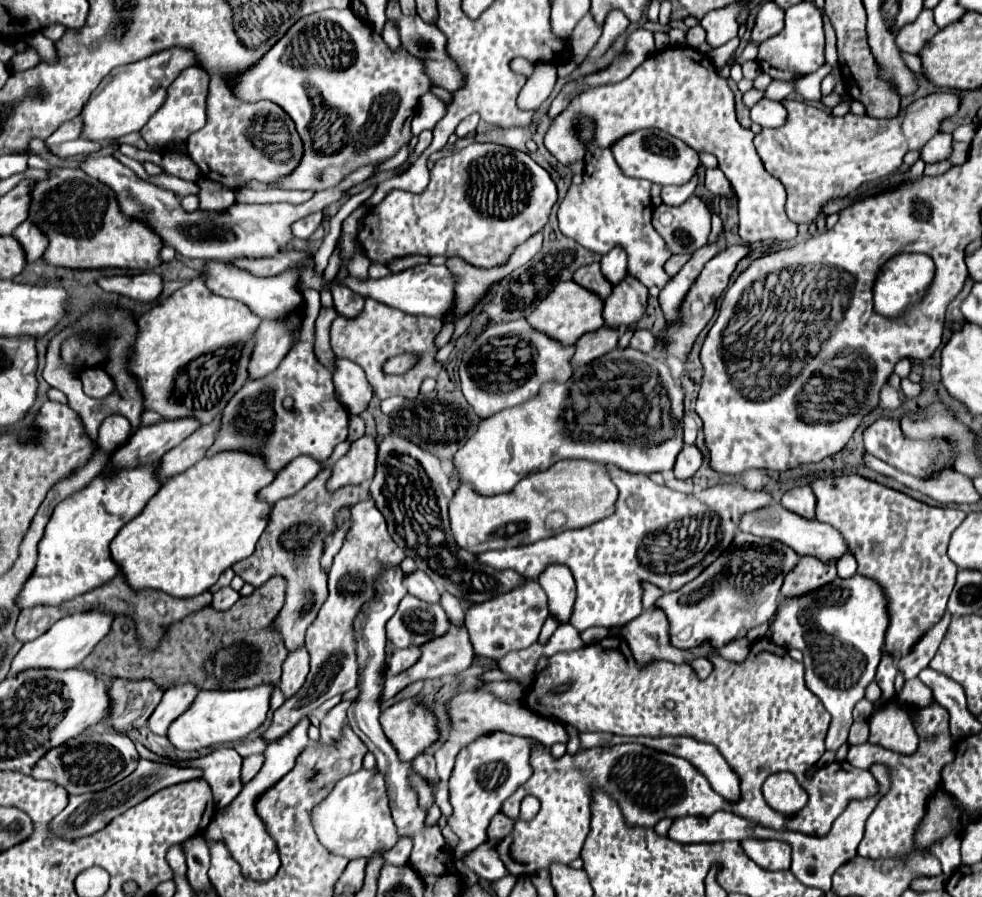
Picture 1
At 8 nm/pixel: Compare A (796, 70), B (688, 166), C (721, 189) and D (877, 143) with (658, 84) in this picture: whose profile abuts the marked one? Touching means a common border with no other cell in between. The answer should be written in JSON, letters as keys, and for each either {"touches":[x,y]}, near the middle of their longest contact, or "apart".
{"A":"apart","B":{"touches":[663,131]},"C":{"touches":[725,176]},"D":{"touches":[777,179]}}

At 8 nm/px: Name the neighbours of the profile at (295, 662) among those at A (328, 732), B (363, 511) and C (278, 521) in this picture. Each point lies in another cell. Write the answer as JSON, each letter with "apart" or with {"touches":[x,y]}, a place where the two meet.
{"A":"apart","B":{"touches":[307,673]},"C":{"touches":[296,647]}}

